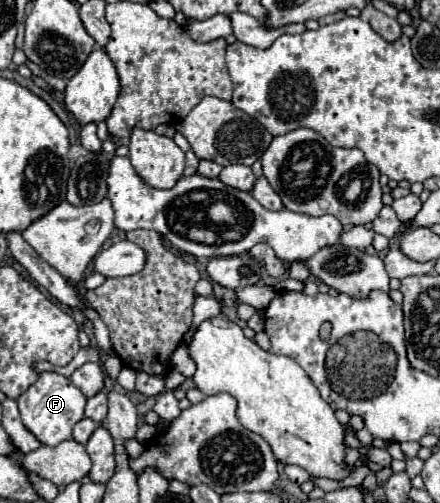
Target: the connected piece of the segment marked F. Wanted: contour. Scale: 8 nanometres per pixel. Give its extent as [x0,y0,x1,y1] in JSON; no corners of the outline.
[18,372,86,446]

